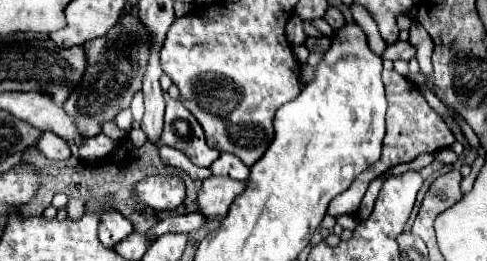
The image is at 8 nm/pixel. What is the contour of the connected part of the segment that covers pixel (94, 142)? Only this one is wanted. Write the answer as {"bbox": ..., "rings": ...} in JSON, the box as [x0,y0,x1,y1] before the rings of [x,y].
{"bbox":[79,133,113,161],"rings":[[[99,133],[95,137],[87,137],[87,141],[79,147],[79,157],[85,161],[95,161],[105,157],[111,151],[111,147],[113,147],[113,141],[103,133]]]}

